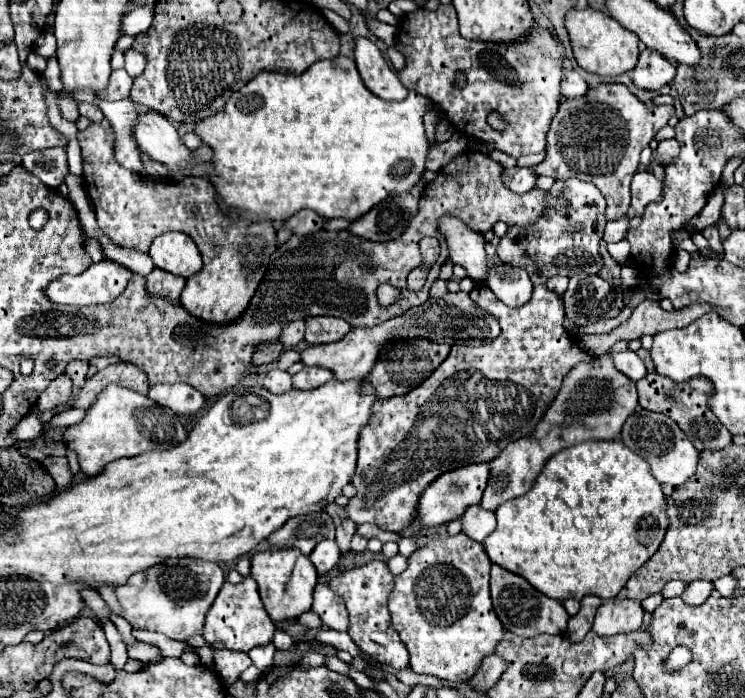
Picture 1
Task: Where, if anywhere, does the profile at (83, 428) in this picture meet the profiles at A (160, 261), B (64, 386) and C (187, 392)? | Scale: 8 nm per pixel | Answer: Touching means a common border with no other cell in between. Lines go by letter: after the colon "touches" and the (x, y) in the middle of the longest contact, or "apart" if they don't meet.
A: apart
B: apart
C: touches (164, 406)

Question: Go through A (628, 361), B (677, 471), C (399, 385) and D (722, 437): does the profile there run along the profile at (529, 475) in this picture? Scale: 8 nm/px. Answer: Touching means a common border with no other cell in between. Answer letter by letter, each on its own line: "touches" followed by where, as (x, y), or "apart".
A: touches (619, 370)
B: touches (625, 420)
C: apart
D: touches (636, 393)

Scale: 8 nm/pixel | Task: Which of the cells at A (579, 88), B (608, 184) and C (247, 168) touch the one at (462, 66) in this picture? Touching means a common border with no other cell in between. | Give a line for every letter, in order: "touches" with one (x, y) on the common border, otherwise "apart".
A: touches (560, 82)
B: touches (550, 123)
C: touches (420, 95)

